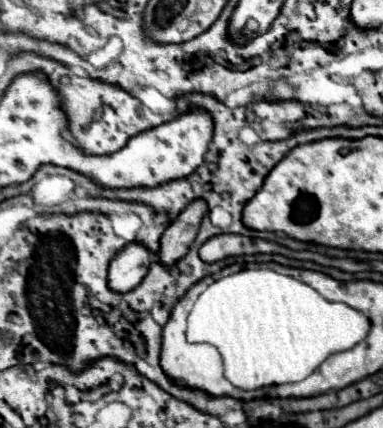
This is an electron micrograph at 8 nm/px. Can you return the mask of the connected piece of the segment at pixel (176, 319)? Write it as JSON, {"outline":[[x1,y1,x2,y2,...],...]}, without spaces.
{"outline":[[205,277,203,281,199,281,197,285,193,285,183,299,177,301,177,305,173,307,171,311,171,317,167,321,167,325,163,327,163,343,161,343,161,367,165,371,165,375,181,385,181,387,189,387,189,389,199,389,199,391,205,391,207,395,211,397,233,397,233,399,241,399,241,401,251,401,251,399,263,399,263,397,269,397,269,399,277,399,279,387,267,387,267,389,259,389,259,391,241,391,237,387,233,387,225,377,223,377,223,361,221,361,221,355,215,347,211,345,205,345,205,343,199,343,199,345,193,345,193,343,187,343,185,339,185,319,195,303,195,299,205,291,207,285,211,285,215,279,213,277]]}

